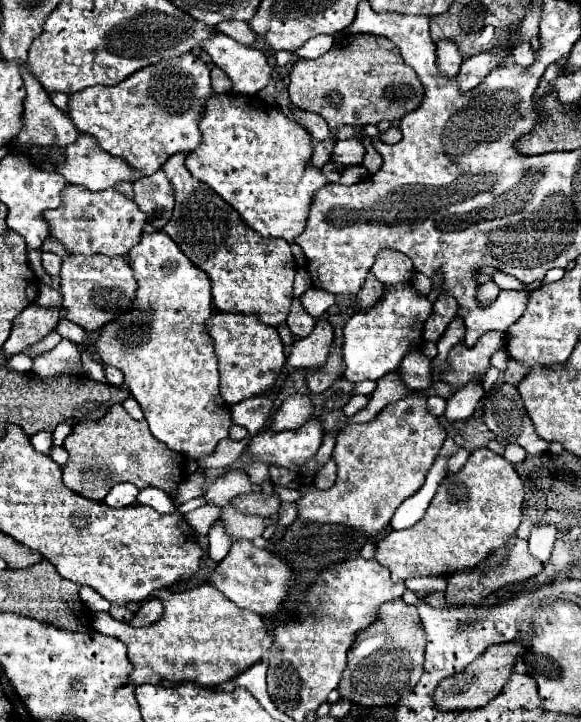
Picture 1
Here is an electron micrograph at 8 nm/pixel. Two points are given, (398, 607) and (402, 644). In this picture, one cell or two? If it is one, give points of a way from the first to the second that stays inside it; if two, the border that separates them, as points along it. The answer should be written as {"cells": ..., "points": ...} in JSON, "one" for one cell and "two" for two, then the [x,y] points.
{"cells":"one","points":[[399,626]]}

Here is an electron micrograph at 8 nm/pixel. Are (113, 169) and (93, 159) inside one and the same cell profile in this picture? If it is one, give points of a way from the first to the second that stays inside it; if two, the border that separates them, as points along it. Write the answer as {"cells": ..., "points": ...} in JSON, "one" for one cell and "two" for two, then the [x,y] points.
{"cells":"one","points":[[104,165]]}

